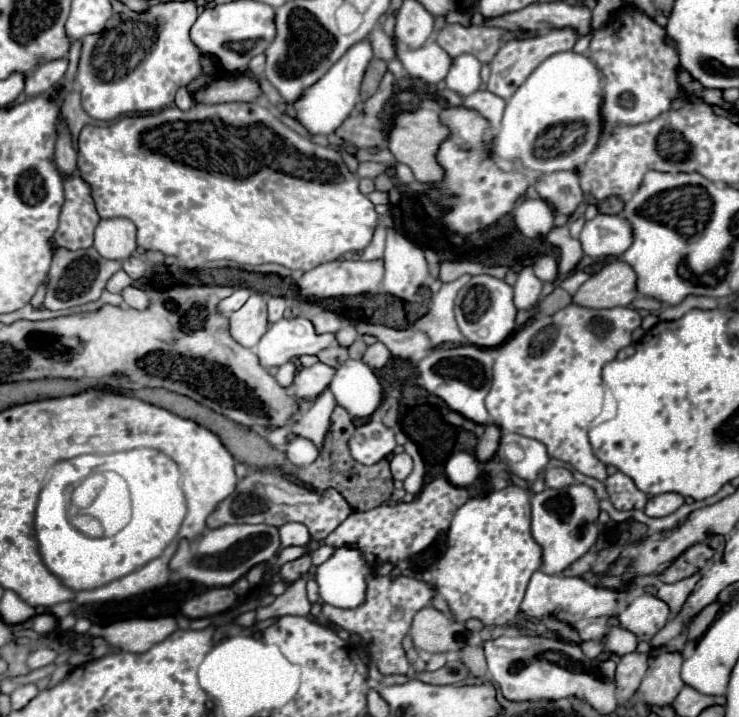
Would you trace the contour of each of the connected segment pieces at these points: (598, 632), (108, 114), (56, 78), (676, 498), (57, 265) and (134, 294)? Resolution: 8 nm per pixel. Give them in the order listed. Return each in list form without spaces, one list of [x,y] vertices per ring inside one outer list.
[[[594,620],[592,624],[588,624],[580,630],[580,640],[600,640],[606,630],[608,630],[606,620]]]
[[[166,2],[154,4],[146,14],[138,14],[136,20],[128,20],[114,14],[106,28],[96,36],[86,36],[82,40],[82,56],[76,74],[76,82],[82,92],[84,110],[96,120],[114,120],[128,112],[158,112],[172,106],[176,88],[186,86],[196,76],[200,76],[200,50],[188,40],[188,28],[196,20],[198,10],[194,2]]]
[[[58,58],[40,64],[28,78],[26,78],[26,88],[24,94],[28,96],[38,96],[48,90],[52,90],[56,84],[62,82],[64,72],[68,68],[68,58]]]
[[[674,492],[658,494],[658,496],[648,498],[644,506],[644,514],[646,516],[668,516],[674,510],[678,510],[682,504],[684,504],[684,498],[680,494],[674,494]]]
[[[54,248],[52,252],[52,266],[44,278],[46,282],[46,296],[44,296],[44,308],[48,310],[66,310],[74,306],[82,306],[88,302],[94,302],[100,298],[106,282],[114,272],[118,272],[122,264],[118,260],[106,260],[102,258],[94,248],[86,250],[66,250],[66,248]]]
[[[128,286],[122,290],[122,298],[124,302],[130,306],[130,308],[136,308],[136,310],[144,310],[148,306],[148,294],[140,288],[134,288],[134,286]]]

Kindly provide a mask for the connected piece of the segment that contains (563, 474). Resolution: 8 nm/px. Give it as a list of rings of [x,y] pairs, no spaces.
[[[548,468],[544,472],[544,480],[546,480],[546,486],[550,488],[566,488],[574,484],[574,476],[566,468]]]

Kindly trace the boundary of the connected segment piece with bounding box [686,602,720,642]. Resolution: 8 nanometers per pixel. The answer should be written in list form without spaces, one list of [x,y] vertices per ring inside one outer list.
[[[718,602],[706,606],[706,608],[692,620],[692,624],[690,624],[690,628],[688,628],[688,636],[686,636],[686,640],[696,642],[696,640],[702,636],[702,632],[710,626],[710,622],[716,618],[718,610],[720,610],[720,604],[718,604]]]

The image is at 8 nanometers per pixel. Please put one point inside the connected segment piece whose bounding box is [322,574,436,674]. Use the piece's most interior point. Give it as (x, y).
(383, 619)

